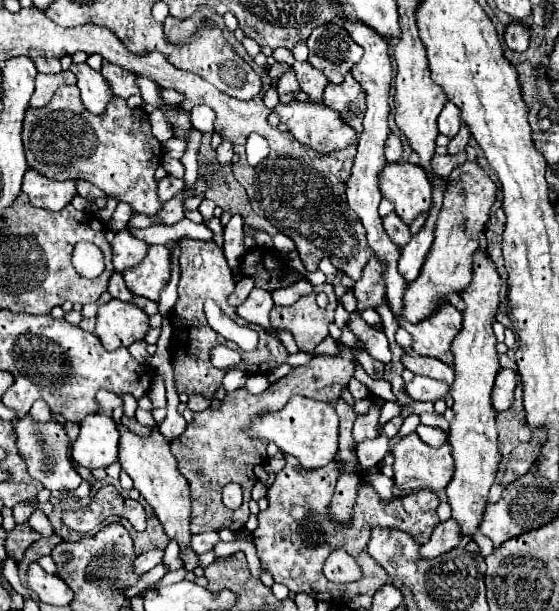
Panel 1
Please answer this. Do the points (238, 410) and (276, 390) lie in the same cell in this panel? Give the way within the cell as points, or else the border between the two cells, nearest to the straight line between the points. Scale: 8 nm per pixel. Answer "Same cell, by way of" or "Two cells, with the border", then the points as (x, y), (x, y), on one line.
Same cell, by way of (260, 405)

